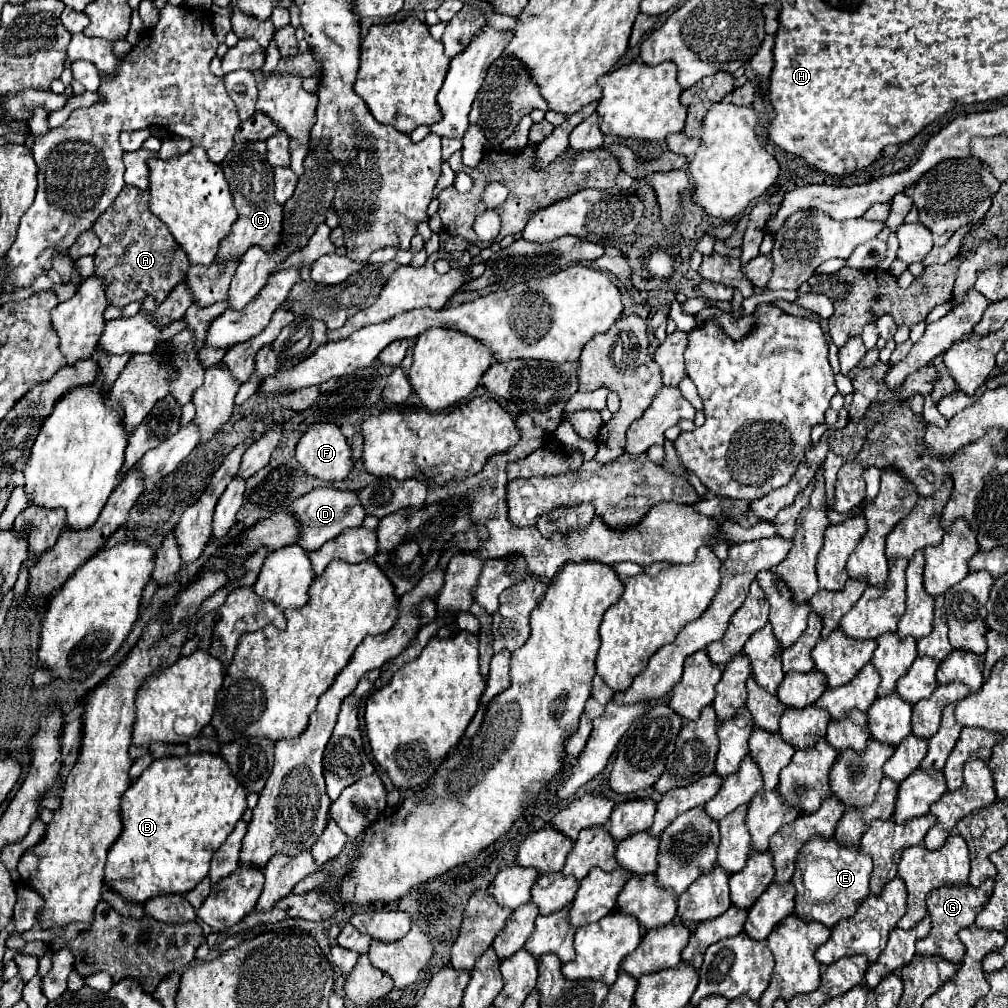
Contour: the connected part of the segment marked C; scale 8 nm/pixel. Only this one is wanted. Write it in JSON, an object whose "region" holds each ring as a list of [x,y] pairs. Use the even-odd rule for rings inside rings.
{"region":[[[264,142],[244,144],[244,150],[242,146],[236,146],[232,152],[226,154],[220,166],[224,170],[224,178],[230,184],[234,206],[238,210],[238,220],[234,222],[230,236],[220,242],[220,250],[216,256],[216,262],[220,264],[220,272],[224,272],[224,264],[228,260],[240,260],[246,254],[246,250],[252,246],[260,246],[268,254],[278,250],[282,238],[282,206],[274,200],[272,168],[266,166]]]}

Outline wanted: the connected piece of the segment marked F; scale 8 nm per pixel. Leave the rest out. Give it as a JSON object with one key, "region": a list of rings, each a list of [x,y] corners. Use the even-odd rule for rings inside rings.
{"region":[[[332,422],[312,424],[296,446],[296,458],[310,476],[328,482],[344,480],[354,468],[352,448]]]}

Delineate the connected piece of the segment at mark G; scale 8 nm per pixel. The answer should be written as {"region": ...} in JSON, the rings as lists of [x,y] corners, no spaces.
{"region":[[[986,878],[978,888],[968,884],[968,886],[942,886],[942,888],[932,890],[926,896],[926,906],[932,916],[932,930],[926,938],[916,942],[916,954],[936,954],[936,956],[942,956],[958,966],[964,958],[964,952],[966,952],[960,938],[958,938],[958,930],[974,924],[978,912],[982,912],[984,904],[990,900],[992,888],[994,888],[994,880]]]}

